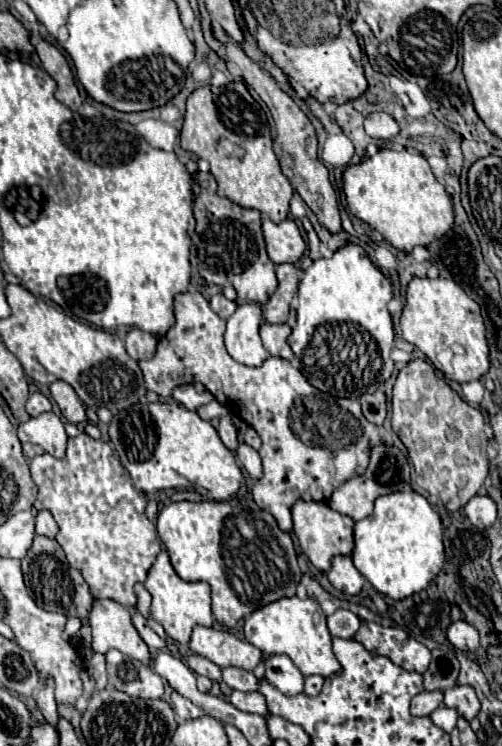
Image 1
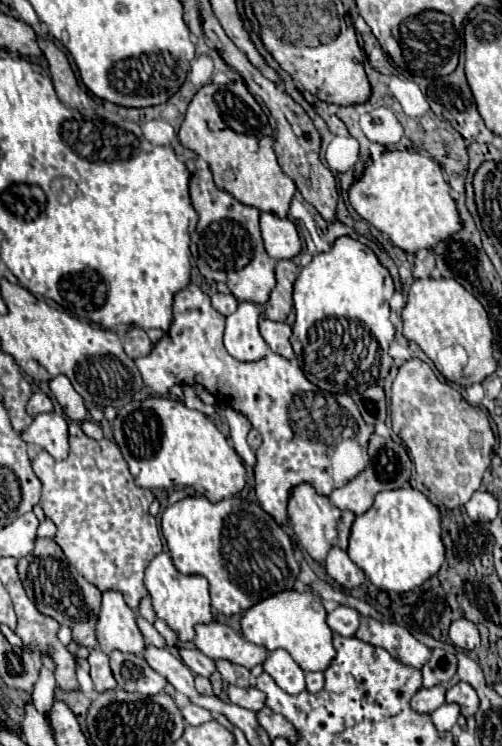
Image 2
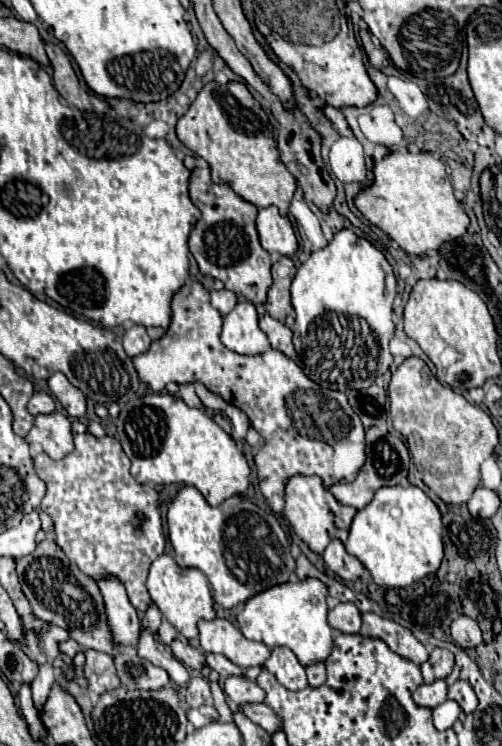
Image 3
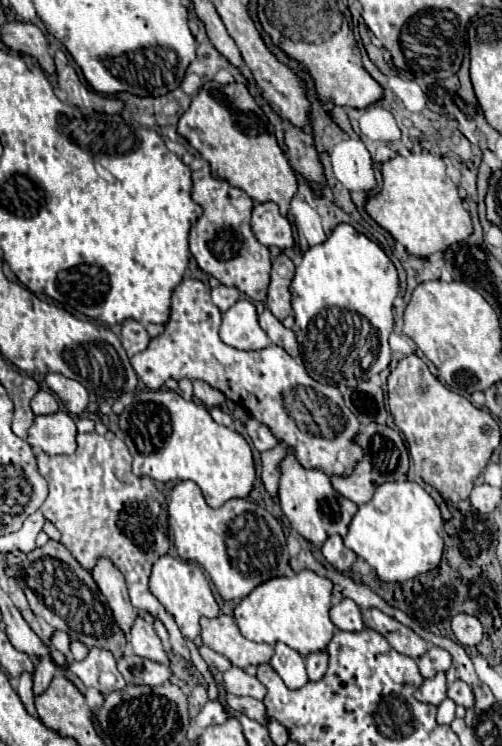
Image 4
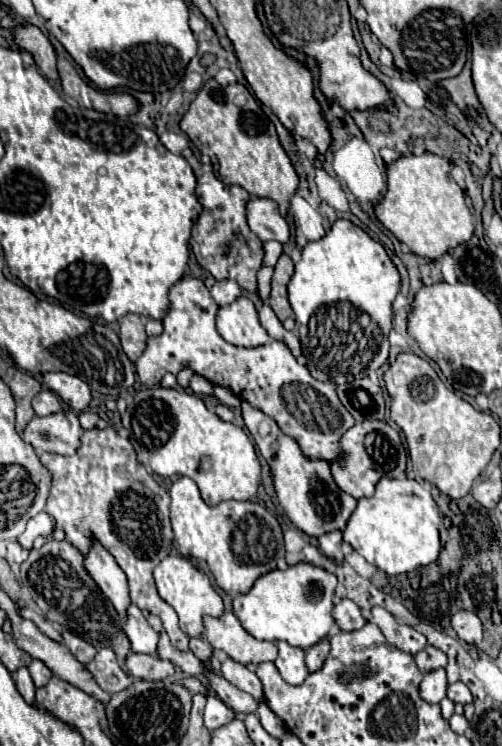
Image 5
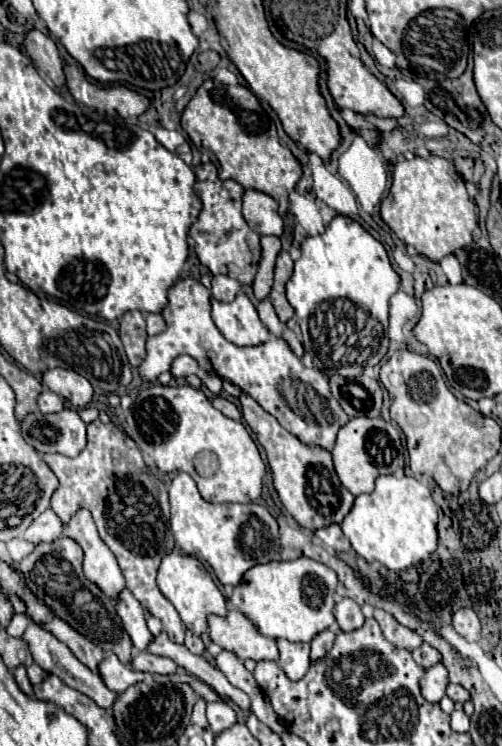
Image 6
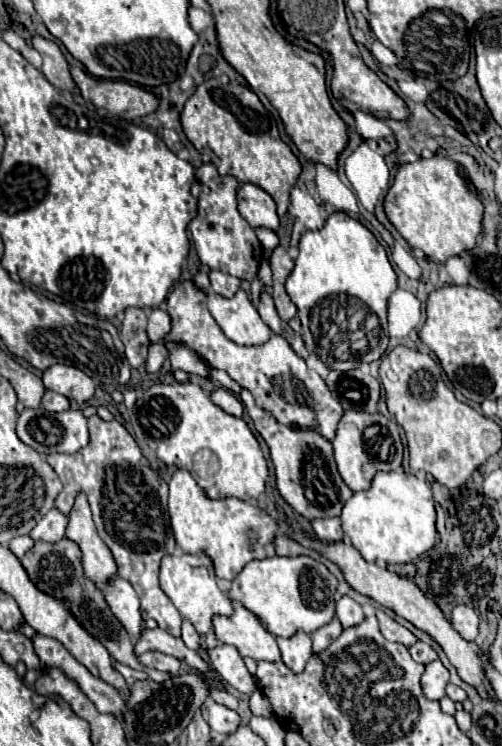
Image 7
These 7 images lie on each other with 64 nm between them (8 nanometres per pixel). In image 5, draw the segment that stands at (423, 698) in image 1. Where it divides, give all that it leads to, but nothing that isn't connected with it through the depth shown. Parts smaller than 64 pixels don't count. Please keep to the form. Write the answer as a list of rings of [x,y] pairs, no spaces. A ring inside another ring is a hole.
[[[438,668],[432,670],[428,674],[424,674],[422,682],[420,682],[420,696],[426,702],[440,702],[446,696],[446,688],[448,688],[448,680],[446,680],[446,670]]]

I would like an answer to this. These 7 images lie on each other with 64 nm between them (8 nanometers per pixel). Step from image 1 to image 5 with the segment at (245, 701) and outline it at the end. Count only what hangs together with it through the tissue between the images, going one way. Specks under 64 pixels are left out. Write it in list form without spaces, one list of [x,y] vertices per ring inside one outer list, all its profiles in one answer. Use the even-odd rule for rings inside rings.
[[[224,658],[222,662],[222,668],[220,668],[222,676],[232,682],[234,686],[238,686],[240,690],[248,692],[250,696],[254,696],[256,700],[260,700],[264,694],[262,694],[262,684],[258,680],[258,676],[254,672],[250,672],[244,664],[232,660],[232,658]]]

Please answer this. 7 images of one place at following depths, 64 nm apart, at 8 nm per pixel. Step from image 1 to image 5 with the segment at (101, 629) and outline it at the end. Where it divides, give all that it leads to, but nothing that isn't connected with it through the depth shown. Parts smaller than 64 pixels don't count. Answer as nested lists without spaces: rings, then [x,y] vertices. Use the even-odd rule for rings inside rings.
[[[94,538],[88,554],[84,556],[84,568],[90,574],[90,578],[98,584],[98,588],[104,592],[104,596],[114,604],[114,608],[120,614],[124,614],[124,610],[130,604],[126,576],[122,568],[116,564],[114,556]]]

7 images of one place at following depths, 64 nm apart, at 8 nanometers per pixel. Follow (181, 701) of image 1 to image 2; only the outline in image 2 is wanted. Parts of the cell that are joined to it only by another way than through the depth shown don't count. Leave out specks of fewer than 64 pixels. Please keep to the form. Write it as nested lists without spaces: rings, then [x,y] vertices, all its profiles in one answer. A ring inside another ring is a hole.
[[[190,704],[190,706],[182,708],[182,714],[184,714],[186,722],[192,724],[192,726],[200,726],[200,724],[206,724],[206,722],[212,720],[212,712],[206,710],[206,708],[200,708],[196,704]]]

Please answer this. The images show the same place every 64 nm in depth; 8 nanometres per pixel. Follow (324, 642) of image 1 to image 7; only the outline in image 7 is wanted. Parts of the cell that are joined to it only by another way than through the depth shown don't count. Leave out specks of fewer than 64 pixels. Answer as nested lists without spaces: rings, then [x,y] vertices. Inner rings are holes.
[[[272,556],[264,560],[252,560],[232,580],[232,588],[228,592],[230,600],[240,602],[250,612],[254,612],[268,632],[284,638],[292,636],[296,630],[310,634],[328,624],[336,614],[334,594],[334,574],[330,574],[322,562],[310,556]]]

